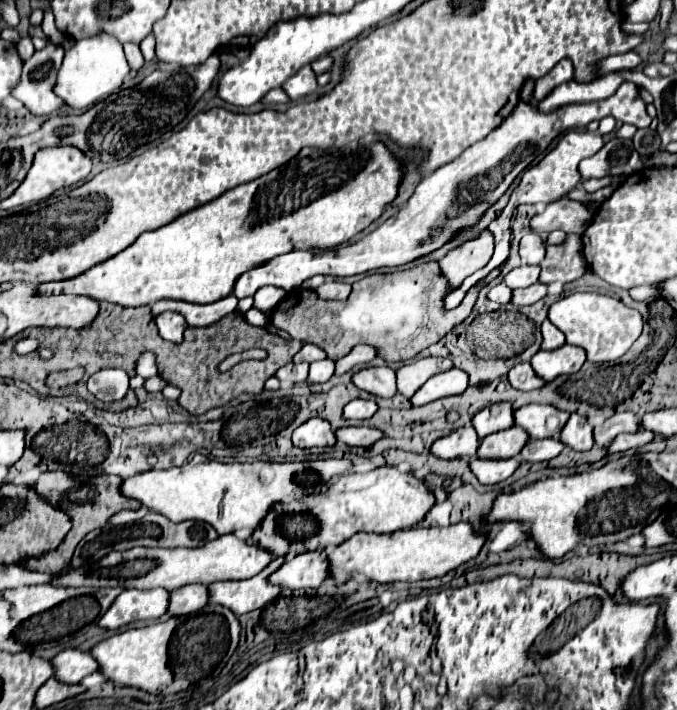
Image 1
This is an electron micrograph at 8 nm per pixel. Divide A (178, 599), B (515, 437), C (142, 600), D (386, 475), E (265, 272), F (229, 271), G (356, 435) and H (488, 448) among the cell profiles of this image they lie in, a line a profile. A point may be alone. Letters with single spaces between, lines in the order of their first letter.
A
B H
C
D
E
F
G

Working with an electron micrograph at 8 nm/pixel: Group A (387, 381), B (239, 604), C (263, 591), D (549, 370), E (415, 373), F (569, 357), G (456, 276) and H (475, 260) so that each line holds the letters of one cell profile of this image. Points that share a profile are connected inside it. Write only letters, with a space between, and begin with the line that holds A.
A
B C
D F
E
G H

